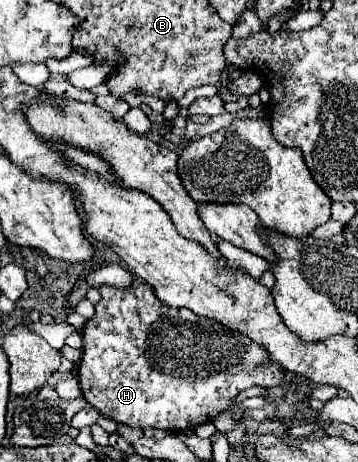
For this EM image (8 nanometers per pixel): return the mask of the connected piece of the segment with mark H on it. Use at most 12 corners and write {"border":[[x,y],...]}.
{"border":[[135,279],[101,285],[79,383],[117,423],[185,431],[285,371]]}

